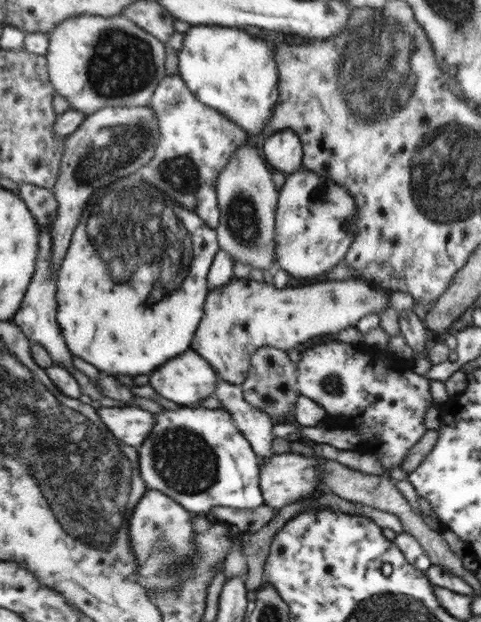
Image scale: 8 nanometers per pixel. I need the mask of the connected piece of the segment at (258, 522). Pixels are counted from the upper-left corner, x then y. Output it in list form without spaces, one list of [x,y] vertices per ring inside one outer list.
[[[263,503],[255,510],[242,510],[230,507],[214,507],[208,511],[216,521],[225,521],[233,528],[246,533],[253,533],[262,528],[278,511],[278,508],[270,508]]]

